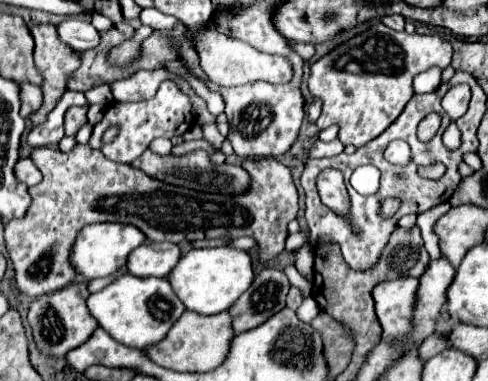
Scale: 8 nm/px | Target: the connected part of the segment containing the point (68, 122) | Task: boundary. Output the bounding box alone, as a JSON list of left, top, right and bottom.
[64,105,88,136]

